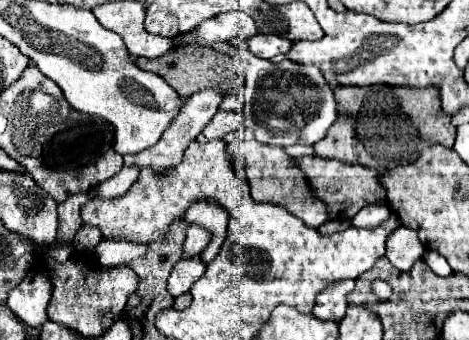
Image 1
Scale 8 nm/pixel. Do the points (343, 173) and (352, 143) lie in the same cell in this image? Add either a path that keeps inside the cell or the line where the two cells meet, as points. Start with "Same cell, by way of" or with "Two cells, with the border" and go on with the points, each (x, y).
Two cells, with the border (315, 157), (323, 158), (323, 160), (332, 159), (345, 163), (359, 163), (359, 165), (369, 169), (376, 169), (382, 172)

